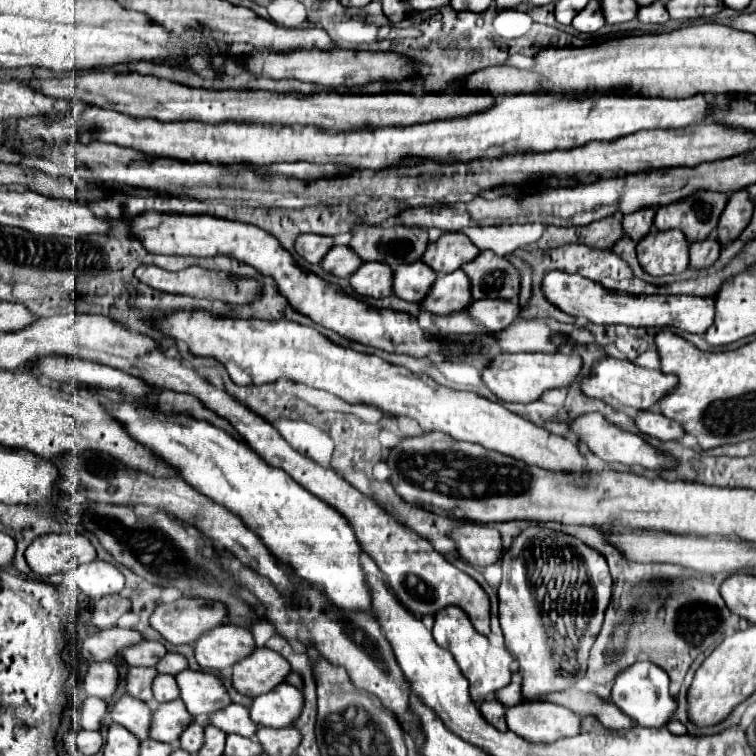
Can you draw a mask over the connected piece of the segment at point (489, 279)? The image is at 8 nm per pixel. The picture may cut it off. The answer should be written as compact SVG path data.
M483 250L473 262L461 266L471 280L475 300L481 298L513 298L521 288L519 270L503 256Z

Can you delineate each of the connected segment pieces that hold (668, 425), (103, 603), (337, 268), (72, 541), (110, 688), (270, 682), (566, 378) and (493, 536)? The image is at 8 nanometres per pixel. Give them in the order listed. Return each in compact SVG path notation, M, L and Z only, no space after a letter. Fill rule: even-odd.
M643 410L635 414L635 422L643 434L653 436L657 440L679 440L685 436L685 430L681 428L681 424L677 424L675 420L669 420L661 412Z
M119 594L103 596L95 604L95 610L91 612L91 624L97 628L111 628L111 626L115 626L119 616L123 616L129 610L131 610L131 600L127 600Z
M333 246L321 262L327 272L341 278L349 278L349 274L353 274L353 270L357 270L357 266L361 264L361 258L357 258L357 254L349 250L349 246Z
M77 532L45 534L35 538L25 550L27 564L35 574L67 574L79 564L93 562L97 552L87 536Z
M93 662L83 680L87 696L111 700L119 684L119 670L113 662Z
M257 648L249 658L233 666L233 688L257 698L281 684L291 672L289 662L269 648Z
M503 354L493 360L489 368L483 372L483 382L487 388L503 402L535 402L543 392L553 388L569 388L571 382L583 368L583 360L579 354Z
M461 522L449 536L457 542L459 554L475 566L491 566L505 552L499 530L485 524Z

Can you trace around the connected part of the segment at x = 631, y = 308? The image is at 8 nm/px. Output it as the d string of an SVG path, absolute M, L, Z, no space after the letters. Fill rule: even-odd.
M549 272L543 278L543 292L559 310L575 316L587 318L593 324L625 324L633 328L677 328L683 332L705 334L713 324L715 314L715 298L711 296L693 296L693 294L627 294L627 292L613 292L603 288L597 282L591 282L579 274L565 274L565 272Z

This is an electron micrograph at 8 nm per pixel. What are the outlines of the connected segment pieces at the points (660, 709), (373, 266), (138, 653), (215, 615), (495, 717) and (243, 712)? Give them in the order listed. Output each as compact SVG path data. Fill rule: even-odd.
M635 662L633 666L621 670L615 676L615 684L611 688L611 700L623 714L627 714L639 726L661 728L667 724L669 716L677 708L675 698L669 694L667 682L669 682L669 676L665 674L665 670L661 670L653 662Z
M365 262L349 282L361 296L385 298L393 294L393 268L383 262Z
M143 640L123 650L123 658L129 666L155 666L165 654L165 646L155 640Z
M179 598L157 606L157 610L151 614L151 628L171 644L193 644L205 630L221 626L225 618L227 614L221 602Z
M485 700L481 706L479 706L483 718L495 726L497 730L505 732L507 730L507 724L505 724L505 706L499 702L499 700Z
M231 704L225 710L213 712L209 718L213 726L217 726L219 730L227 734L239 734L239 736L253 738L253 734L257 732L257 724L249 718L249 710L241 704Z

